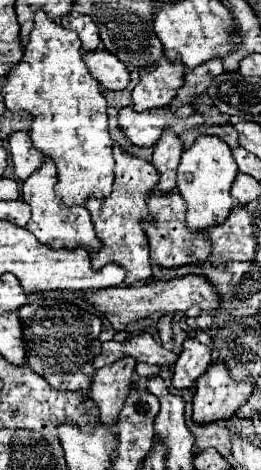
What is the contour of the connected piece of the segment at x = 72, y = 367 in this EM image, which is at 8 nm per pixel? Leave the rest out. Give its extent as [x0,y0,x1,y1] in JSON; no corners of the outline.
[17,298,103,396]

